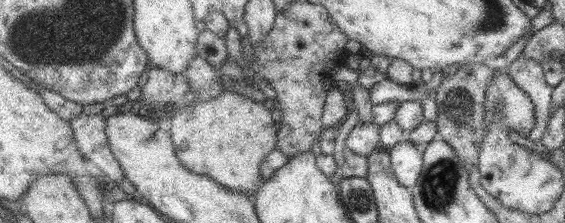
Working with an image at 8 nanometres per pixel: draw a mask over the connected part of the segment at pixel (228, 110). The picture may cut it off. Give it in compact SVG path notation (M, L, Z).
M226 89L208 100L193 102L190 106L178 109L171 117L169 132L176 155L186 169L194 174L207 175L210 180L216 181L232 192L244 192L252 197L256 193L256 188L264 183L260 178L260 163L277 147L275 120L276 115L273 114L271 106Z

